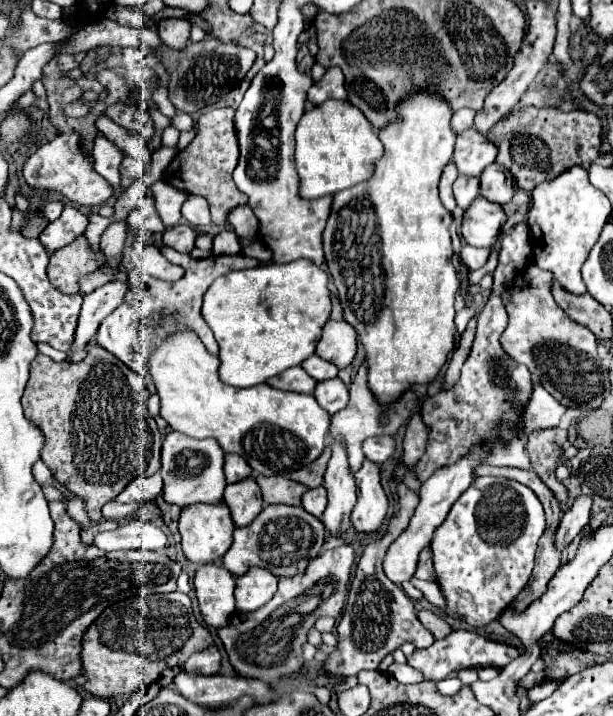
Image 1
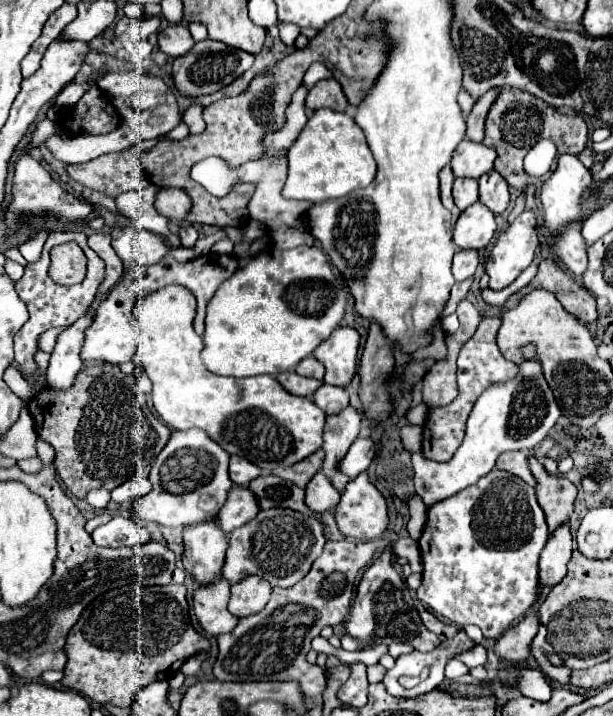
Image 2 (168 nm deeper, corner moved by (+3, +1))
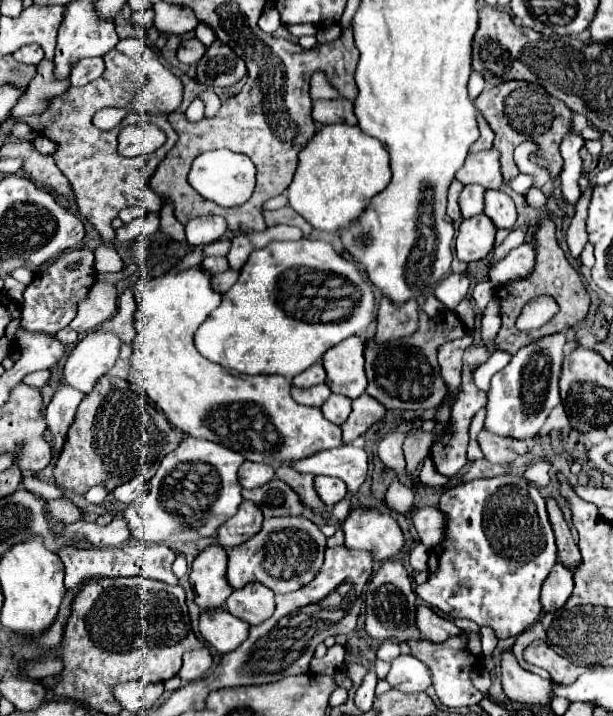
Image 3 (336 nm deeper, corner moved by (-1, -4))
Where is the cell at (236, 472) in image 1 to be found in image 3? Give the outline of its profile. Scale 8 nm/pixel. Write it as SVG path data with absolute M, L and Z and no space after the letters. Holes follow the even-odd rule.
M244 461L242 467L238 469L238 481L244 489L254 489L260 487L264 483L268 483L274 475L274 467L272 465L264 465L264 463L250 463Z

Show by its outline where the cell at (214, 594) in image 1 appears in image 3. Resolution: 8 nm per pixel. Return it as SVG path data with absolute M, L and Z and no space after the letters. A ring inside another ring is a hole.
M216 607L200 615L200 633L218 653L228 653L238 647L248 637L248 627L250 625L230 615L226 607Z

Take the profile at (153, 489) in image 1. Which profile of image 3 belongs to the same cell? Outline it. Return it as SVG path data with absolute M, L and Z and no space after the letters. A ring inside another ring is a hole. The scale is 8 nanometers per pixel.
M138 475L138 477L130 479L128 483L116 487L116 489L112 491L112 495L114 495L118 501L122 501L122 503L132 503L132 501L140 499L142 495L146 495L148 483L150 483L150 479L148 479L146 475Z

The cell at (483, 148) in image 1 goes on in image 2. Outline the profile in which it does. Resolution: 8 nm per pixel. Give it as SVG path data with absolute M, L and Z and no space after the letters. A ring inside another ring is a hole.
M462 140L452 158L452 172L454 176L474 178L478 180L482 174L494 170L496 152L484 144L474 144L470 140Z

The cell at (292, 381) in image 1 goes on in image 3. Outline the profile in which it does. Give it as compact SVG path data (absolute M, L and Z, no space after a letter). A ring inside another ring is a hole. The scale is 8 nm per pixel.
M326 383L314 385L314 387L292 387L294 401L298 401L300 405L310 405L310 407L320 407L330 393L332 391Z

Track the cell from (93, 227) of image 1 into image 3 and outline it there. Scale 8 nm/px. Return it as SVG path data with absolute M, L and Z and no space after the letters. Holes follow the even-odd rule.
M74 249L62 253L54 263L50 263L42 273L32 279L32 283L24 291L24 301L20 303L22 311L22 327L26 331L44 331L46 335L56 335L60 329L68 327L70 321L76 315L78 309L78 299L86 299L86 291L96 281L96 271L94 271L94 253L90 249ZM78 261L80 267L76 271L68 271L68 263Z

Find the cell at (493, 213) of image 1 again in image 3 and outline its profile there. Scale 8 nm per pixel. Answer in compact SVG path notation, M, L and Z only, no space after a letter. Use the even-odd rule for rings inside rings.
M484 213L462 221L456 235L456 255L464 263L480 261L494 249L496 227Z

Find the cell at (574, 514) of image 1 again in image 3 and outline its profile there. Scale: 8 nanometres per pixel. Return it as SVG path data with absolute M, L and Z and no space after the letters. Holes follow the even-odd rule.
M556 563L542 585L542 595L540 595L542 609L554 611L562 607L568 601L572 587L574 587L572 571L568 567L562 567L562 563Z

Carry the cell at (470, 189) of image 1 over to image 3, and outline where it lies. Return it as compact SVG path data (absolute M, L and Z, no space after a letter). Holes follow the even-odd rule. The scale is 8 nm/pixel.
M466 185L460 193L460 211L462 217L472 217L482 213L484 209L484 187L480 185Z

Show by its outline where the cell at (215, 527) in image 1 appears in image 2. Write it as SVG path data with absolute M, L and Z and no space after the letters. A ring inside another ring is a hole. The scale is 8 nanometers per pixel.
M214 520L202 526L186 526L184 548L184 568L198 584L206 586L222 578L228 538Z

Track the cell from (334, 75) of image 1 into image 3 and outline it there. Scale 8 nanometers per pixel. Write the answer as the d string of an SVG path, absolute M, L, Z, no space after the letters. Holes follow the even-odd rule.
M338 97L338 99L322 99L322 101L314 101L312 107L312 117L314 121L322 123L322 125L330 125L330 123L348 123L348 125L356 125L356 115L352 111L352 101Z

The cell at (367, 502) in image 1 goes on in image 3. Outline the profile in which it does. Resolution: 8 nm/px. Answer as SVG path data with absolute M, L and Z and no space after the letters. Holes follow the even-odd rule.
M356 507L342 523L348 549L370 551L374 561L386 561L400 553L404 545L398 523L378 509Z

